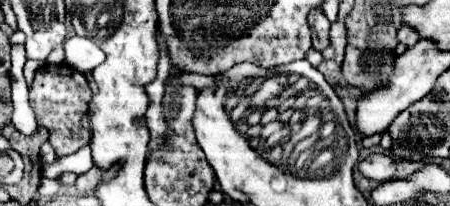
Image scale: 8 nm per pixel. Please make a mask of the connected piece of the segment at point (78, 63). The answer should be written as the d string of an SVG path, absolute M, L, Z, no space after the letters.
M73 35L65 41L65 61L73 69L93 71L103 59L105 59L105 53L85 37Z

